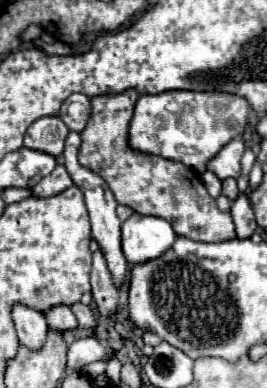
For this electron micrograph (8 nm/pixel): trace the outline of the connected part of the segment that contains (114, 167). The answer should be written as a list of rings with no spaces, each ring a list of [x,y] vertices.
[[[129,90],[121,96],[97,96],[97,100],[91,100],[91,118],[81,132],[83,144],[79,150],[79,164],[99,174],[113,190],[119,204],[129,206],[143,216],[165,218],[179,236],[195,242],[233,240],[237,234],[231,214],[217,210],[217,204],[207,194],[199,174],[181,162],[145,154],[129,146],[129,122],[137,98],[137,92]]]

